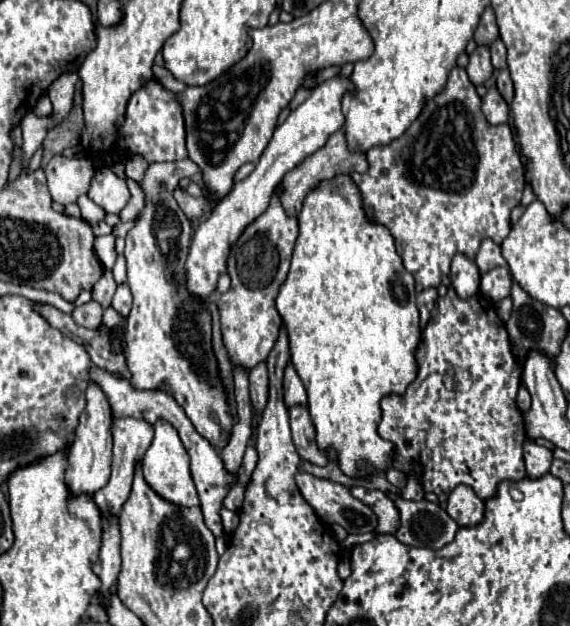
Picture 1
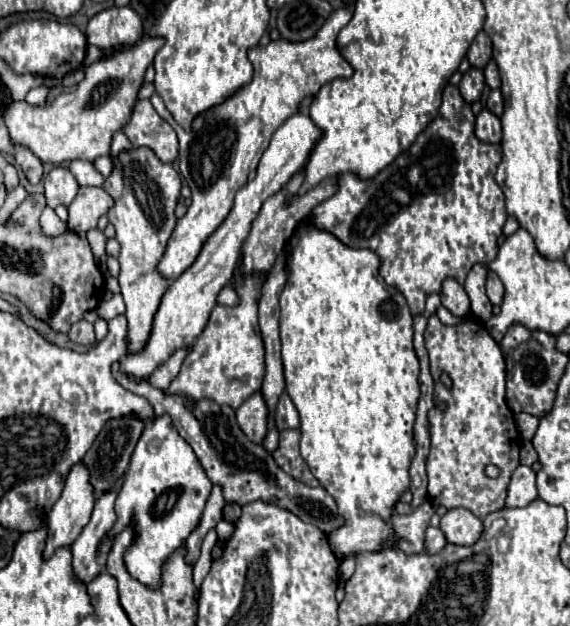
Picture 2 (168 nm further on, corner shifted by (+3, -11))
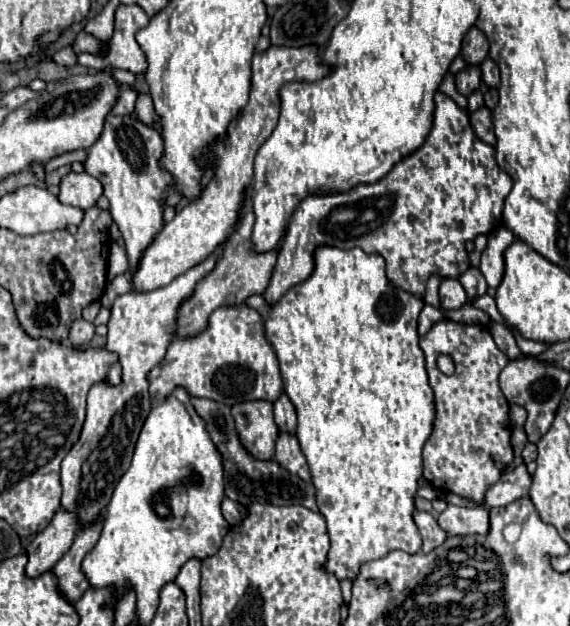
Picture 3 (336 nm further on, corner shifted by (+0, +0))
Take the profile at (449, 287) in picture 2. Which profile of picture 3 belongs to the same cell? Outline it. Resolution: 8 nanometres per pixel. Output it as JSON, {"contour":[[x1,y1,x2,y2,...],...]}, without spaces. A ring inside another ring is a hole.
{"contour":[[443,278,441,286,439,286,439,296,441,296,441,306,445,310,457,310,467,304,467,296,465,296,465,290,461,288,459,280]]}

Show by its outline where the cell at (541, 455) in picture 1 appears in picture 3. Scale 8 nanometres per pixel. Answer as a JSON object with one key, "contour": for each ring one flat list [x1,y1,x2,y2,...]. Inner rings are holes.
{"contour":[[519,464,515,470,505,472,497,484,493,484,485,494,485,506,507,506,513,500,519,500,529,494,531,488,531,474,527,472,525,464]]}

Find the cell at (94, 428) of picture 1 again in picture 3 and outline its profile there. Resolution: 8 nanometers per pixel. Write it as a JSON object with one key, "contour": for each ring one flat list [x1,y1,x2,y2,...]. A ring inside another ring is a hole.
{"contour":[[59,508,51,520,51,524,39,532,31,544,27,546,29,562,27,562,27,576,35,578,57,564,57,560,71,548,73,538,77,534,77,520,73,520,73,512,65,512]]}

